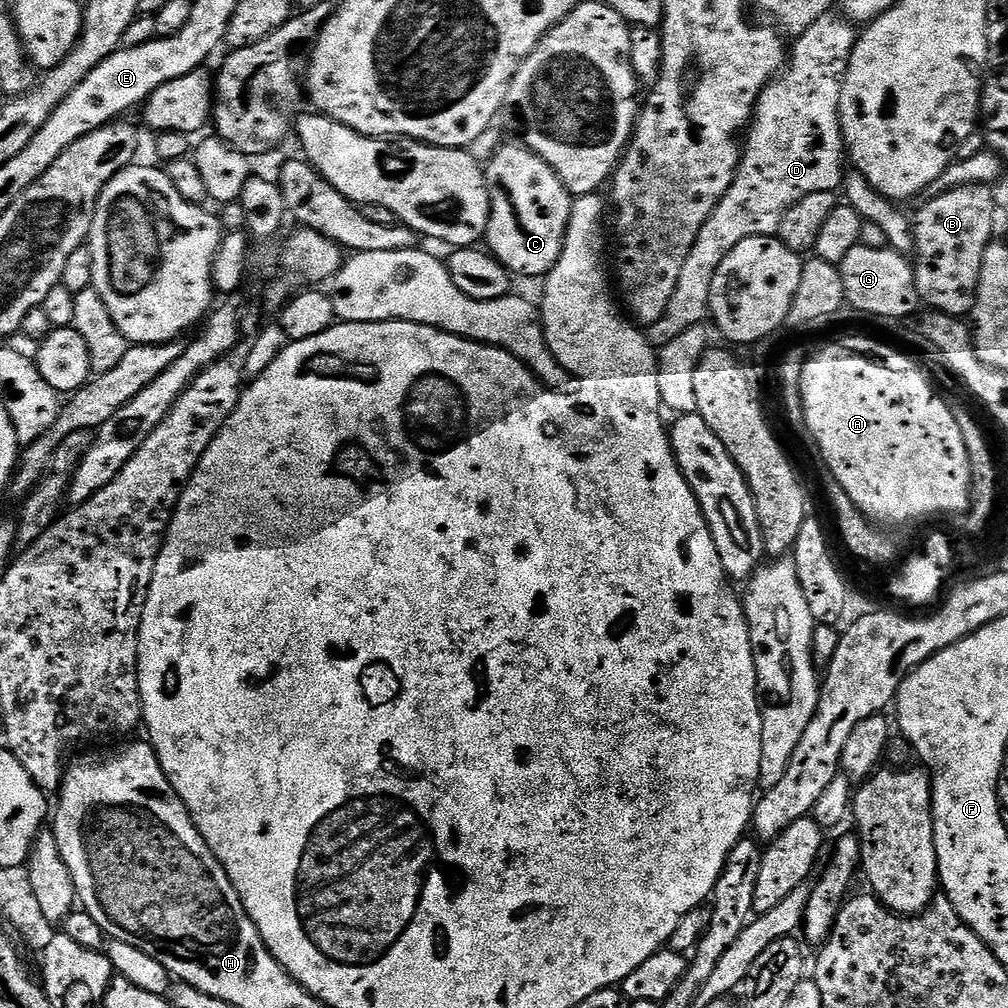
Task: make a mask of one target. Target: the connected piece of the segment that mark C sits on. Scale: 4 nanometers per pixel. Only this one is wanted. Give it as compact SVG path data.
M523 143L507 144L497 149L484 168L484 180L488 183L490 201L486 248L509 273L544 278L556 265L564 249L564 235L568 229L574 197L544 159L534 155Z

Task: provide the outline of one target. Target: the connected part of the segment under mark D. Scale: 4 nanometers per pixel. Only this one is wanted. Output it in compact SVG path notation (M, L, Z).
M829 10L818 18L818 22L814 22L814 26L795 37L793 44L796 45L793 48L791 45L786 67L772 83L765 86L756 103L756 111L747 133L748 140L746 136L740 164L736 167L736 177L730 190L726 190L726 194L702 226L690 254L686 254L686 262L682 262L682 274L678 274L678 286L674 290L674 298L670 298L670 306L666 306L666 314L662 314L658 322L647 325L646 335L651 345L666 345L678 338L678 334L705 323L704 316L706 320L710 312L714 274L730 254L730 250L738 246L738 242L751 236L776 236L780 231L782 214L786 214L786 210L790 210L794 202L802 202L806 194L836 192L841 187L846 175L846 149L844 133L840 130L840 88L844 85L844 75L857 35L852 20L840 14L835 16L835 11Z

